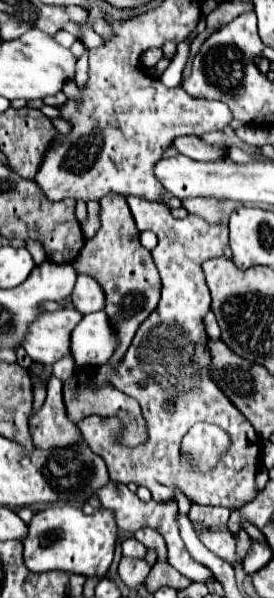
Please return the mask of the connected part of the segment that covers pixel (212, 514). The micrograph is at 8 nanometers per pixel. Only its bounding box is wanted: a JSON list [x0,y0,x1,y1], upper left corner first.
[189,504,235,562]

